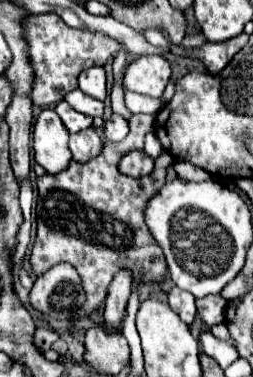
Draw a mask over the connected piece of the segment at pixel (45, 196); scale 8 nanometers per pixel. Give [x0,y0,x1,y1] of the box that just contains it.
[31,115,174,317]

